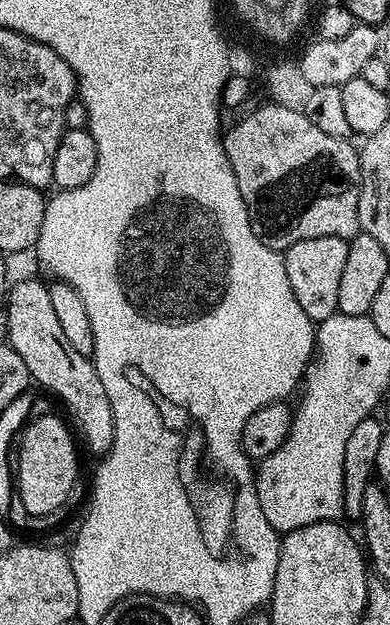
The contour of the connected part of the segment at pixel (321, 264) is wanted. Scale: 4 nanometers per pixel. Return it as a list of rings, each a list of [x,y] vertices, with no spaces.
[[[315,236],[315,240],[299,240],[283,251],[287,280],[291,280],[291,292],[303,307],[303,312],[316,324],[337,313],[339,304],[339,280],[347,264],[348,241],[335,236]]]

